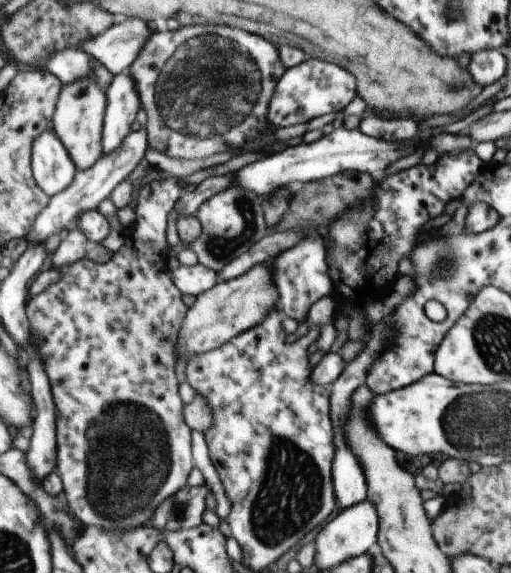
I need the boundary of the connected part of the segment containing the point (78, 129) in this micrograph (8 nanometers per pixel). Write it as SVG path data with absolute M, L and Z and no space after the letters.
M93 75L91 79L80 79L59 88L58 103L55 104L52 132L69 150L79 170L86 170L102 156L101 124L105 110L105 94L97 88Z

